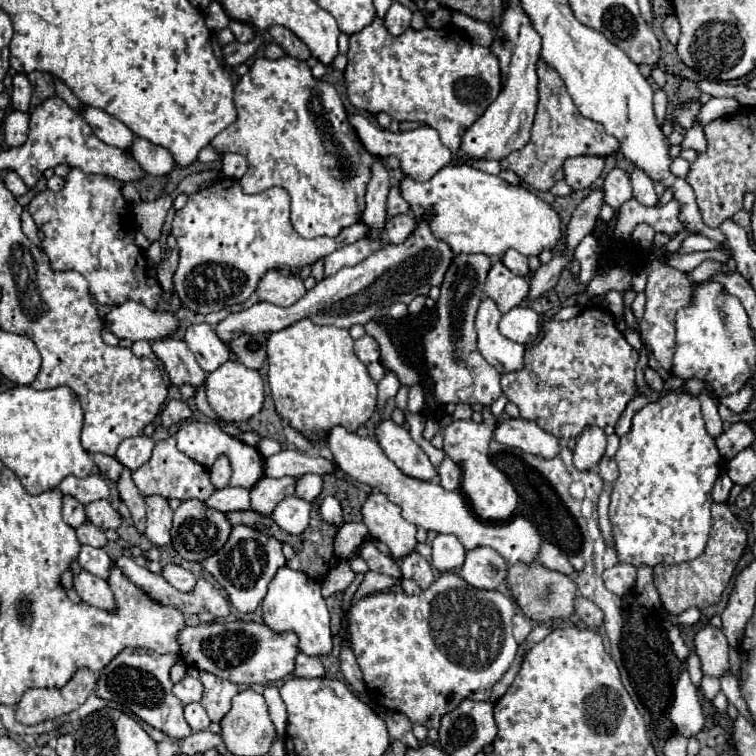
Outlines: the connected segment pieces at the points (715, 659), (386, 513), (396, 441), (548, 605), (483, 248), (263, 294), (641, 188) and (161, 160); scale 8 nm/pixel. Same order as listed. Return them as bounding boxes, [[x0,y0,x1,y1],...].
[[694,624,728,678],[362,494,416,560],[374,418,436,480],[506,562,578,622],[400,164,562,258],[256,270,306,306],[630,168,658,206],[130,138,176,176]]

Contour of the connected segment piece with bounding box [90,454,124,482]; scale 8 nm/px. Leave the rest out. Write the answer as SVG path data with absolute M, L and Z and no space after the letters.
M92 454L90 458L94 460L94 464L100 468L100 472L102 472L110 482L118 482L124 466L122 466L114 456L108 456L108 454Z

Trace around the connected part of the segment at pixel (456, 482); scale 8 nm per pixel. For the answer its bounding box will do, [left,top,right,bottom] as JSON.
[438,456,460,490]

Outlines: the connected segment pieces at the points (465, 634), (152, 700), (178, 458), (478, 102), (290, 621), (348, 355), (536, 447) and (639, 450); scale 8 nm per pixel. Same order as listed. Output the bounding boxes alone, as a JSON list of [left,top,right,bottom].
[[350,572,518,728],[96,648,192,740],[132,436,216,500],[344,18,502,154],[262,566,332,656],[266,318,376,446],[494,418,560,458],[610,392,720,566]]

